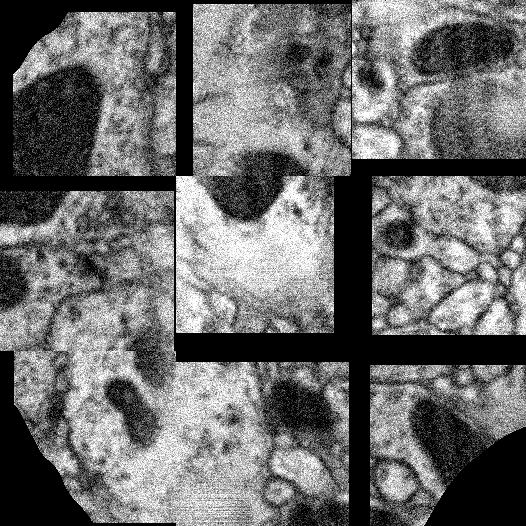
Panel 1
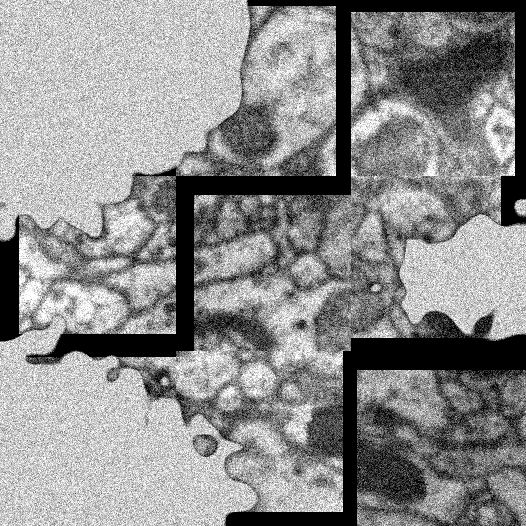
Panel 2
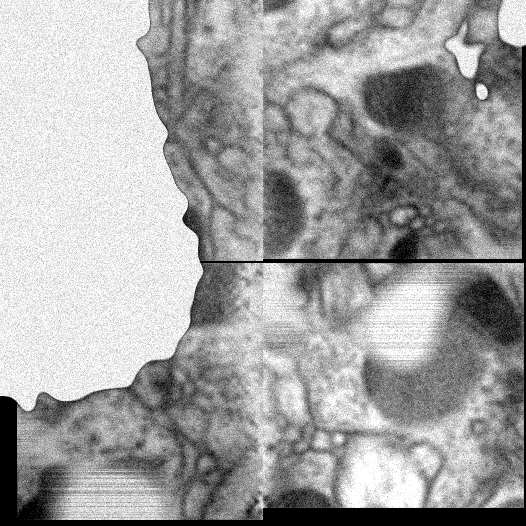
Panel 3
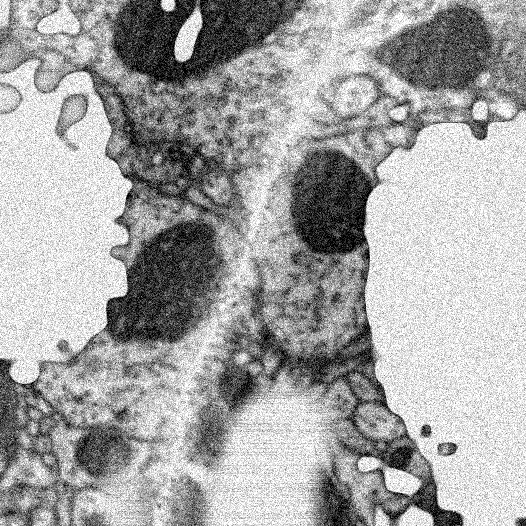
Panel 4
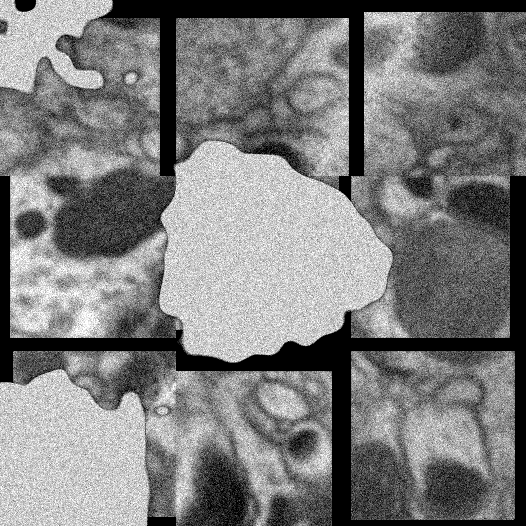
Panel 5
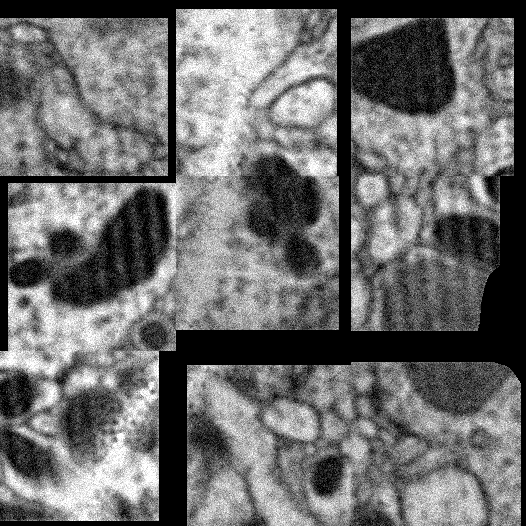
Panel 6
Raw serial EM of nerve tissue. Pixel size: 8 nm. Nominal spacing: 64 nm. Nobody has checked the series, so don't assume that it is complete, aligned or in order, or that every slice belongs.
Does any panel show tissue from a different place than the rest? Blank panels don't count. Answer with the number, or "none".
2

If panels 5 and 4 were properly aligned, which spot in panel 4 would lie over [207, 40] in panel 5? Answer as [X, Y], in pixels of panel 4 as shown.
[240, 82]

